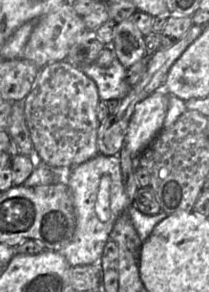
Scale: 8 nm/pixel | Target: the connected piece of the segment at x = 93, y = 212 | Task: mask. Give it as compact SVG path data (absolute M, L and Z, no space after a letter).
M98 153L92 159L73 167L69 172L68 186L75 209L76 228L71 242L58 252L71 266L100 263L115 222L122 214L127 213L130 217L143 243L149 238L154 227L168 216L163 211L156 215L146 215L132 203L125 191L117 155L105 156Z

